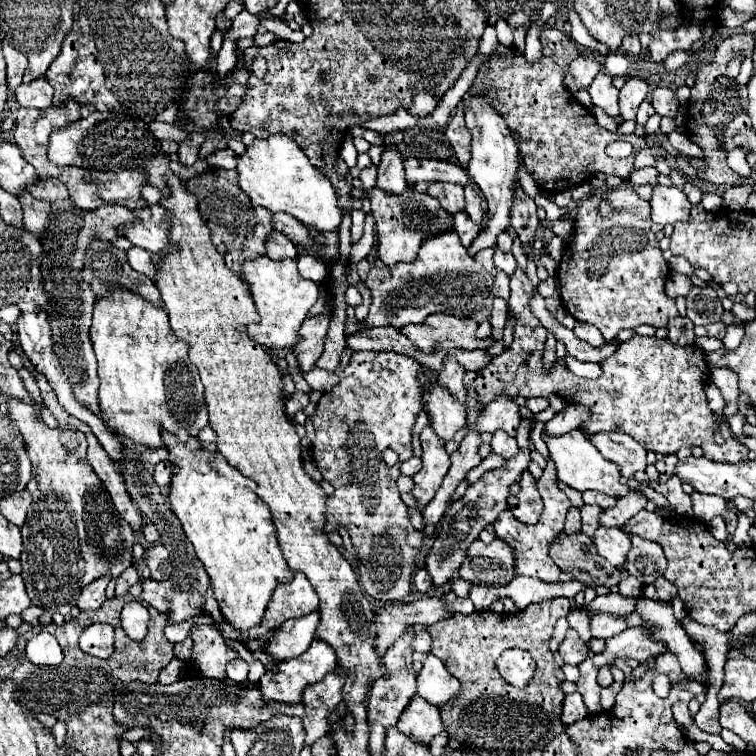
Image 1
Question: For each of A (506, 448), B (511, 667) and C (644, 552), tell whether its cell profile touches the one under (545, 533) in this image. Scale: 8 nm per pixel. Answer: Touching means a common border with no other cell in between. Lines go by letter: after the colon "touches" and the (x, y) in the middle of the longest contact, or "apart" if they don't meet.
A: apart
B: apart
C: apart

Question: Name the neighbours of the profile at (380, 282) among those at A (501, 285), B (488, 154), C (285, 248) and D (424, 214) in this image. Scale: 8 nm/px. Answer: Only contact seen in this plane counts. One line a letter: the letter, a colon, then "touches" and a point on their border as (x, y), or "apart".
A: touches (492, 287)
B: touches (469, 254)
C: apart
D: touches (420, 246)

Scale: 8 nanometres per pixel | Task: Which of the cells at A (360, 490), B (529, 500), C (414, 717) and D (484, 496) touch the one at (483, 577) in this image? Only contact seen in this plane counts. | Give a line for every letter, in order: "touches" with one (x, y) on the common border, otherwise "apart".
A: apart
B: apart
C: apart
D: touches (465, 556)

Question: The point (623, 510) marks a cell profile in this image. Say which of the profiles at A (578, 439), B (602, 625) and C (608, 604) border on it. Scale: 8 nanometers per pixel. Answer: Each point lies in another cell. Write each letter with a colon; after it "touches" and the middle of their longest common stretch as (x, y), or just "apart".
A: touches (631, 492)
B: apart
C: apart

